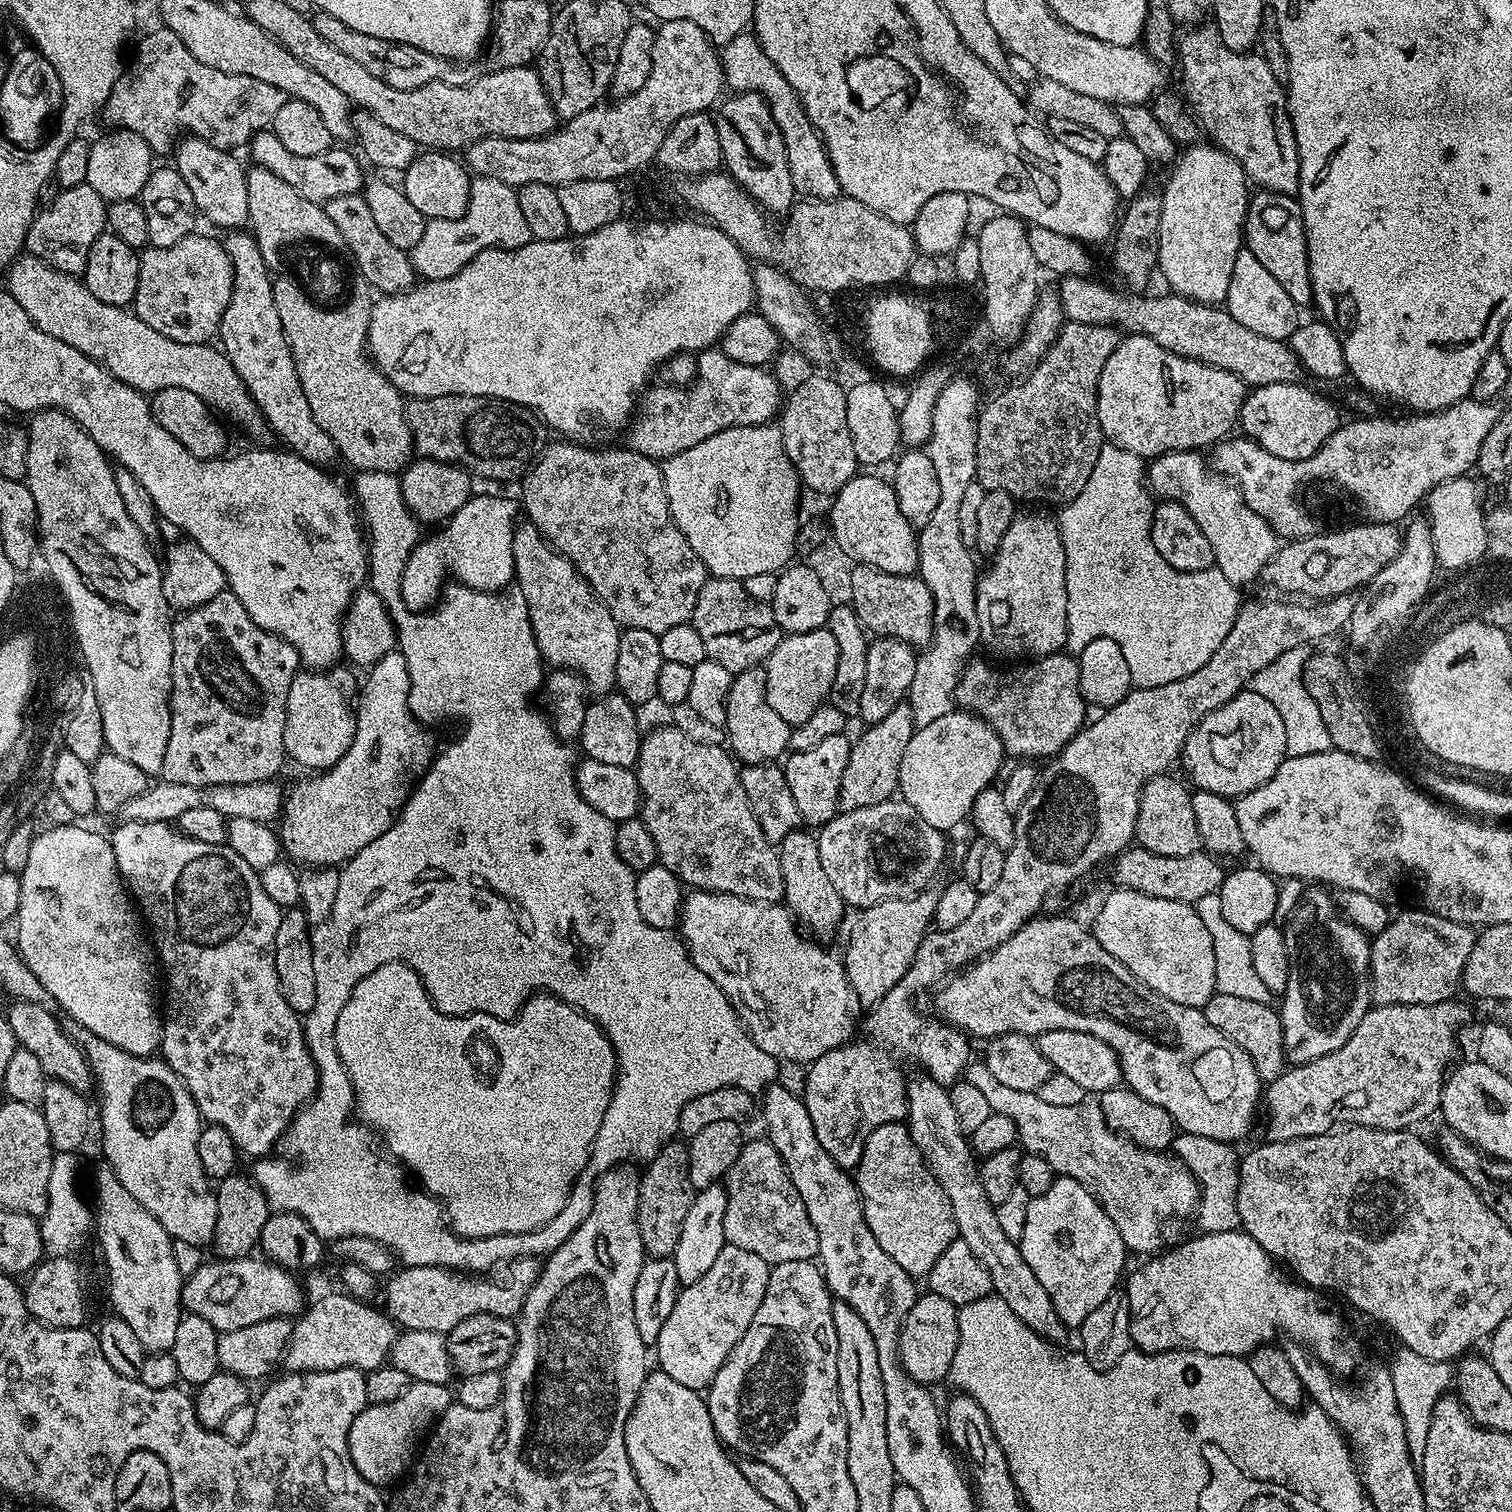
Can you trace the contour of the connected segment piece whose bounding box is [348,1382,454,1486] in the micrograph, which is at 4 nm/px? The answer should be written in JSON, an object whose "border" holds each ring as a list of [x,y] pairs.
{"border":[[[413,1382],[406,1390],[406,1394],[402,1394],[402,1398],[394,1398],[394,1402],[369,1404],[360,1411],[358,1418],[354,1418],[354,1426],[350,1426],[348,1449],[358,1474],[362,1474],[366,1482],[385,1486],[384,1484],[390,1483],[391,1480],[399,1481],[409,1471],[417,1455],[418,1445],[442,1413],[453,1403],[453,1393],[451,1396],[448,1390],[448,1384]]]}

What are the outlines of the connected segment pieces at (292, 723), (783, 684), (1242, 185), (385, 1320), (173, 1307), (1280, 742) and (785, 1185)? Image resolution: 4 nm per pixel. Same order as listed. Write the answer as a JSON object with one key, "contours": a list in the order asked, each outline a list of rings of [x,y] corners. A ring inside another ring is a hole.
{"contours":[[[[333,666],[323,670],[301,670],[290,682],[290,694],[286,698],[286,734],[284,735],[284,754],[289,761],[301,764],[308,770],[327,770],[333,768],[350,750],[350,742],[354,742],[356,733],[356,705],[358,683],[353,669]]],[[[826,626],[809,632],[790,632],[781,635],[778,646],[774,646],[763,669],[766,674],[766,702],[770,702],[770,707],[782,717],[782,722],[793,726],[801,724],[827,701],[828,691],[834,682],[834,670],[838,670],[838,642],[834,642],[834,634],[830,634]]],[[[1211,142],[1185,147],[1172,170],[1168,185],[1162,188],[1159,275],[1164,275],[1175,295],[1200,304],[1223,305],[1230,290],[1230,274],[1234,274],[1234,258],[1238,258],[1244,239],[1249,181],[1243,166]]],[[[343,1290],[328,1292],[321,1300],[307,1305],[306,1311],[293,1323],[292,1340],[282,1361],[288,1372],[329,1372],[339,1368],[359,1368],[367,1374],[373,1372],[391,1357],[392,1347],[398,1335],[398,1325],[387,1311],[371,1308],[371,1303],[356,1300]]],[[[101,1166],[96,1172],[96,1236],[104,1251],[104,1264],[108,1267],[108,1296],[112,1299],[111,1311],[134,1329],[138,1342],[142,1342],[145,1353],[171,1352],[178,1322],[182,1315],[182,1293],[185,1277],[180,1275],[178,1262],[174,1262],[174,1243],[168,1231],[118,1182],[112,1169]]],[[[1241,690],[1233,700],[1199,720],[1184,743],[1182,765],[1199,791],[1239,798],[1265,784],[1287,756],[1282,714],[1262,694]]],[[[766,1138],[749,1139],[735,1159],[734,1166],[728,1171],[724,1180],[727,1190],[726,1212],[723,1214],[723,1236],[727,1244],[747,1250],[758,1255],[769,1266],[782,1262],[815,1259],[819,1255],[818,1234],[806,1213],[806,1206],[798,1195],[798,1190],[790,1181],[789,1172],[782,1162],[781,1155]]]]}

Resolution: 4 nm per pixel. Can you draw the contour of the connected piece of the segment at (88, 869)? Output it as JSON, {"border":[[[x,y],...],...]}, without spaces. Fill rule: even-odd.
{"border":[[[76,824],[48,828],[34,838],[30,858],[26,858],[26,866],[18,875],[20,905],[14,917],[14,943],[34,978],[42,982],[53,1001],[60,1003],[62,1011],[77,1020],[79,1027],[132,1056],[152,1056],[160,1047],[162,1027],[158,1004],[156,1008],[158,968],[149,945],[144,945],[145,933],[120,878],[111,839]]]}

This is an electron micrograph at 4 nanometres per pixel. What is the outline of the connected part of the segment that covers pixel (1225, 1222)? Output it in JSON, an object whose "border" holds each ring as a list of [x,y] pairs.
{"border":[[[1189,1132],[1177,1133],[1172,1140],[1173,1153],[1183,1161],[1187,1168],[1195,1174],[1197,1183],[1202,1187],[1201,1197],[1197,1201],[1195,1220],[1204,1232],[1233,1232],[1240,1228],[1238,1218],[1238,1178],[1240,1177],[1239,1151],[1233,1145],[1220,1140],[1205,1138]]]}

